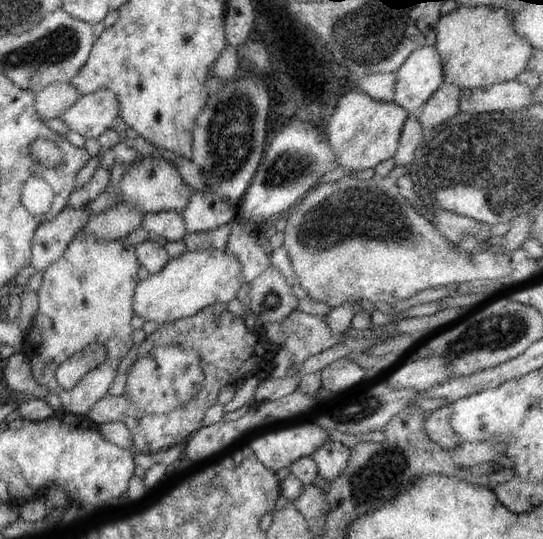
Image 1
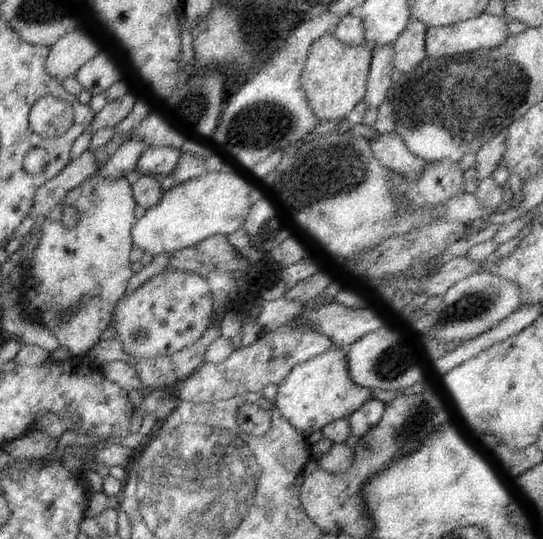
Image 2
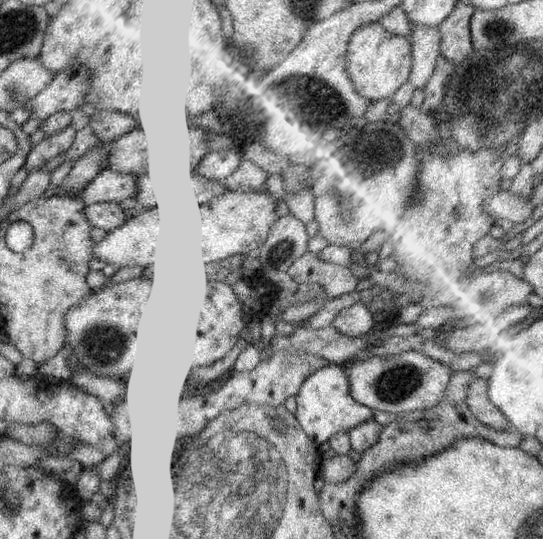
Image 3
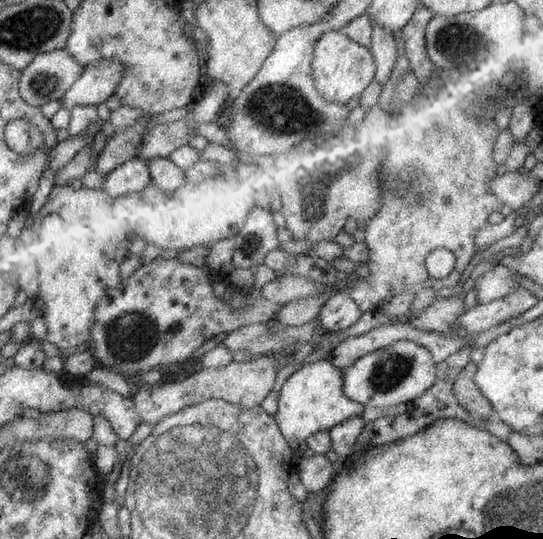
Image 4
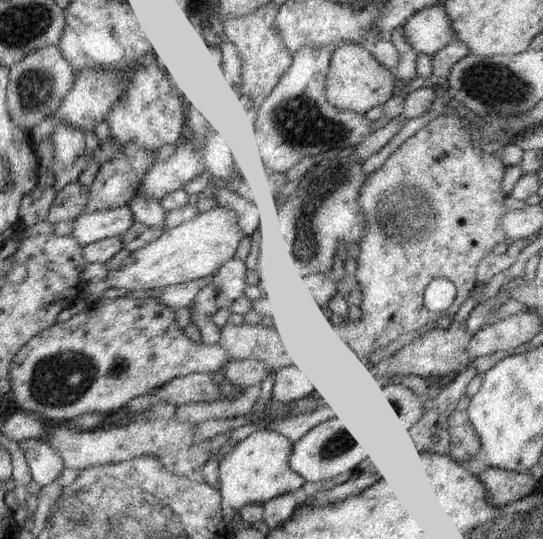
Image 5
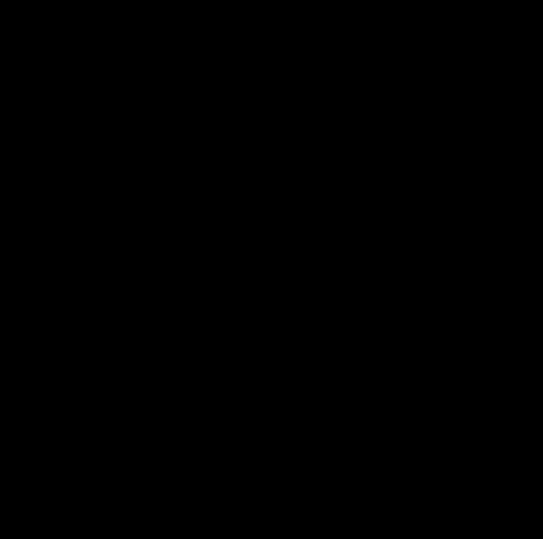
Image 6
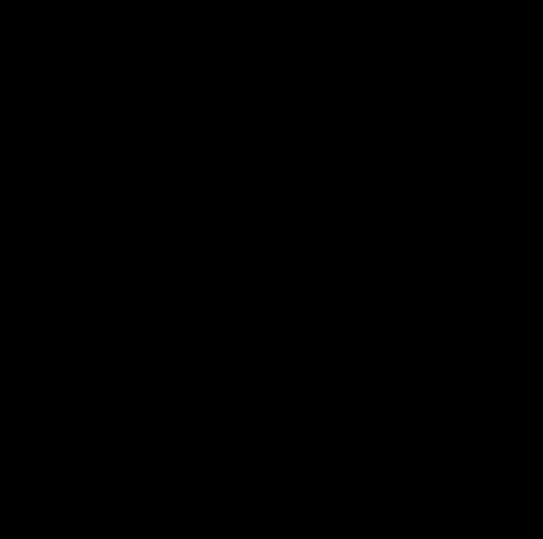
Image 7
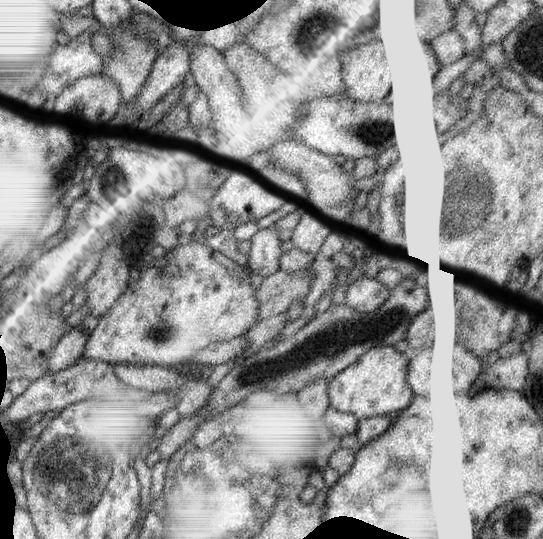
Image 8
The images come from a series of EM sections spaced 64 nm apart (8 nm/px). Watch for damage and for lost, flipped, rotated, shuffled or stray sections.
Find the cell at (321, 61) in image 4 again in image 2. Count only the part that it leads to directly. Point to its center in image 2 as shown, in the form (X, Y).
(337, 78)

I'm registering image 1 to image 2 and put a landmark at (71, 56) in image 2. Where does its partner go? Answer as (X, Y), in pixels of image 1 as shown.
(62, 101)

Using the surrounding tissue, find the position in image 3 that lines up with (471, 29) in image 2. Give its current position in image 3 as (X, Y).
(518, 15)

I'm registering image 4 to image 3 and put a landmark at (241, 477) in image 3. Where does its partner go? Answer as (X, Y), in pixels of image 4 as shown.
(200, 471)

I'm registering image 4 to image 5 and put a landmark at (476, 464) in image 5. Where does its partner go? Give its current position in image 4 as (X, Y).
(497, 429)

